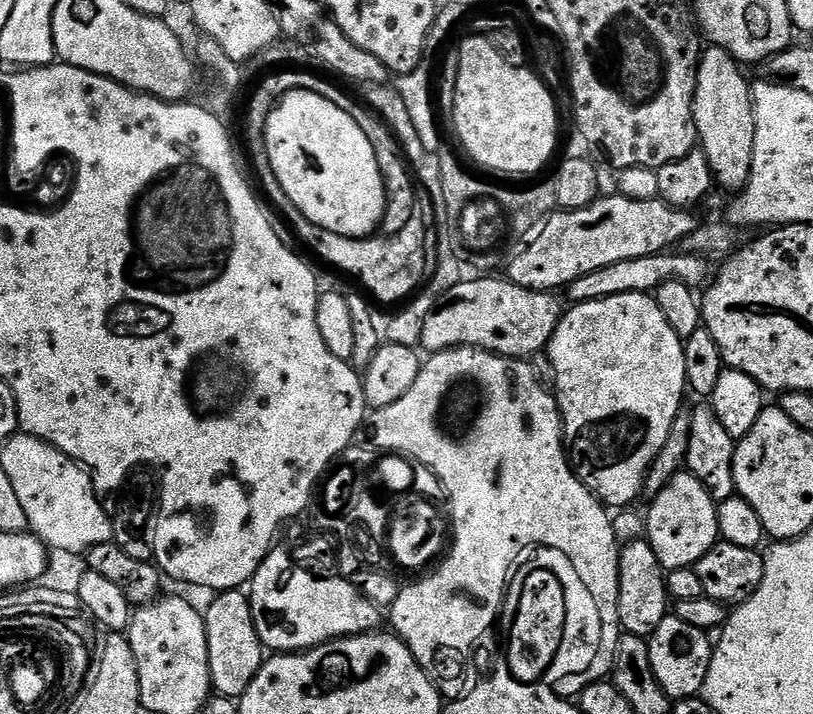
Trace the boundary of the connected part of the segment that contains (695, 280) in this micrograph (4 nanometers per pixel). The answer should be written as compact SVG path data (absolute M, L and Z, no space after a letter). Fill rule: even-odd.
M659 252L650 254L646 258L630 258L626 262L614 262L614 266L602 266L602 270L594 270L573 284L569 284L566 295L569 301L583 302L586 300L601 300L618 294L634 294L635 292L655 293L666 282L677 280L694 290L700 290L709 283L709 261L702 255L681 255Z

